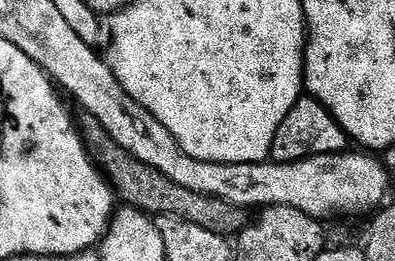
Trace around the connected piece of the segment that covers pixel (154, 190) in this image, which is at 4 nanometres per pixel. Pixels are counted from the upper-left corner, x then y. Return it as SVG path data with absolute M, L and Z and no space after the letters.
M82 113L80 117L76 119L75 125L85 142L89 159L105 175L105 179L113 187L114 195L120 201L122 198L126 207L142 210L146 216L180 216L190 224L199 224L210 232L219 232L226 236L236 236L249 225L250 215L240 206L232 206L215 196L199 196L199 192L182 188L175 184L175 180L163 176L163 172L151 168L151 164L135 160L135 156L131 156L127 148L119 148L119 144L115 144L115 140L111 138L111 132L107 132L107 128L103 128L103 124L95 120L95 116Z

